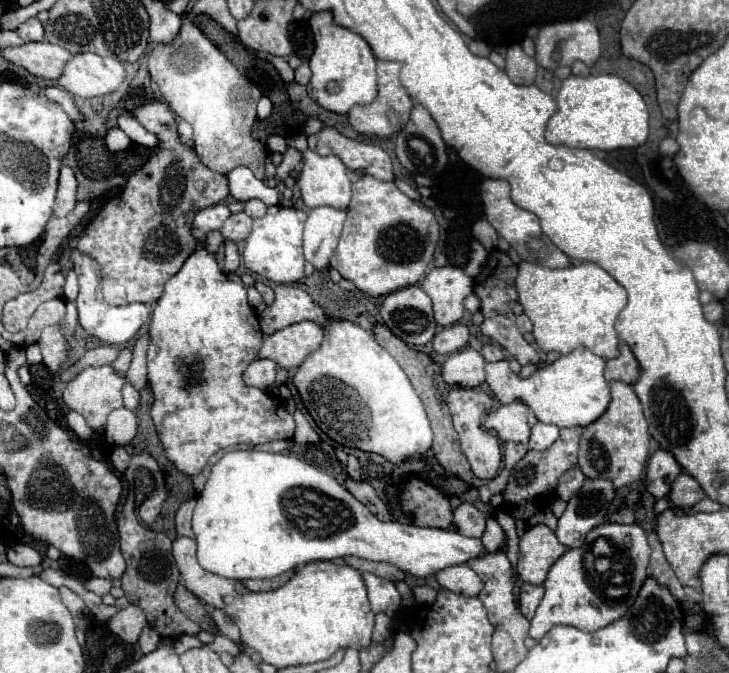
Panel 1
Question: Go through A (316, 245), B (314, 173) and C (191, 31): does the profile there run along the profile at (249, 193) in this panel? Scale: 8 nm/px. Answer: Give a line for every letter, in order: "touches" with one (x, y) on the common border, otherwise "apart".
A: apart
B: apart
C: touches (248, 167)

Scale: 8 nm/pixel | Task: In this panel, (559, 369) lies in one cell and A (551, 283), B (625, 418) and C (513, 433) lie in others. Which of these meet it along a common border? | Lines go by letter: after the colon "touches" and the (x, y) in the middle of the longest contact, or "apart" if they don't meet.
A: touches (586, 349)
B: touches (606, 408)
C: touches (524, 403)

